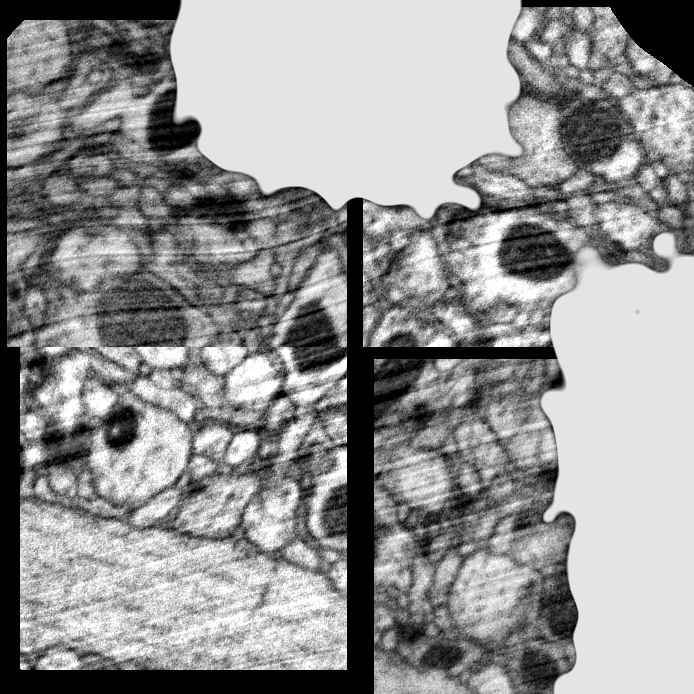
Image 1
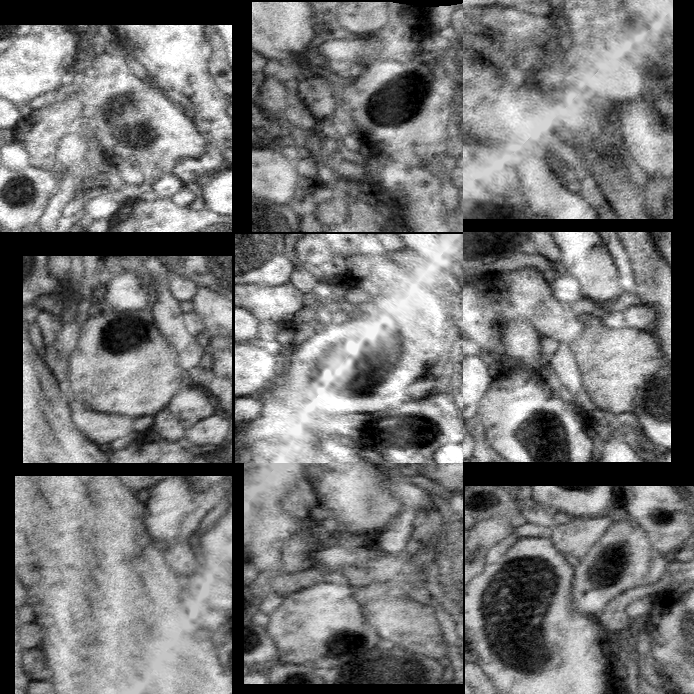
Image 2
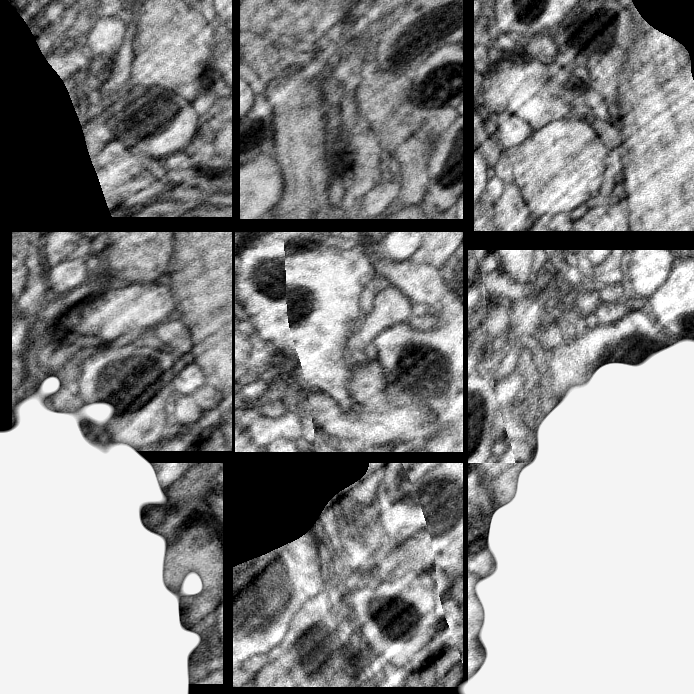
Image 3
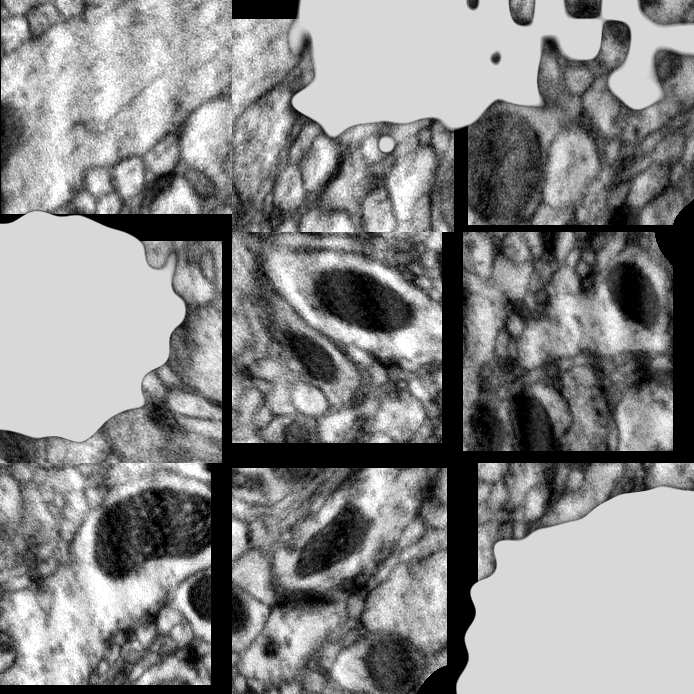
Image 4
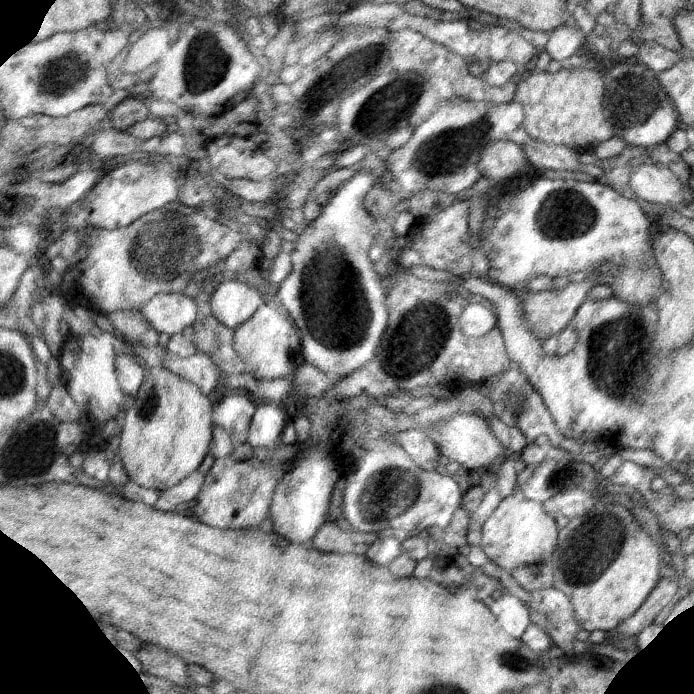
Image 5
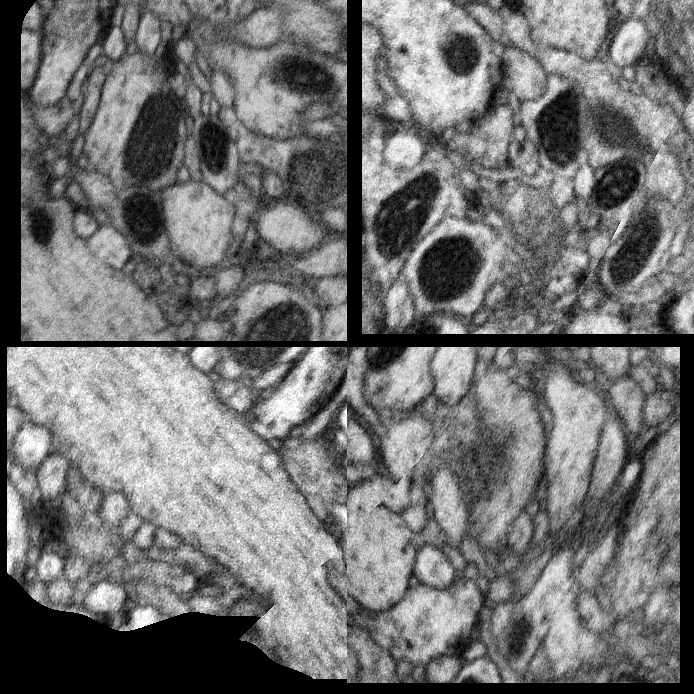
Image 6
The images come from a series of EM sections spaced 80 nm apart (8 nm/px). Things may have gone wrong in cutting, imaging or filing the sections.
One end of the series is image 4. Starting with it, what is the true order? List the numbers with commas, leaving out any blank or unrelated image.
4, 2, 1, 5, 3, 6

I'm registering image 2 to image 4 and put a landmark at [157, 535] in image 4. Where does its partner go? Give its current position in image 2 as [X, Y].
[526, 611]

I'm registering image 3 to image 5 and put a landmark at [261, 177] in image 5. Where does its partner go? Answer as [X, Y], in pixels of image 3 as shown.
[528, 275]

